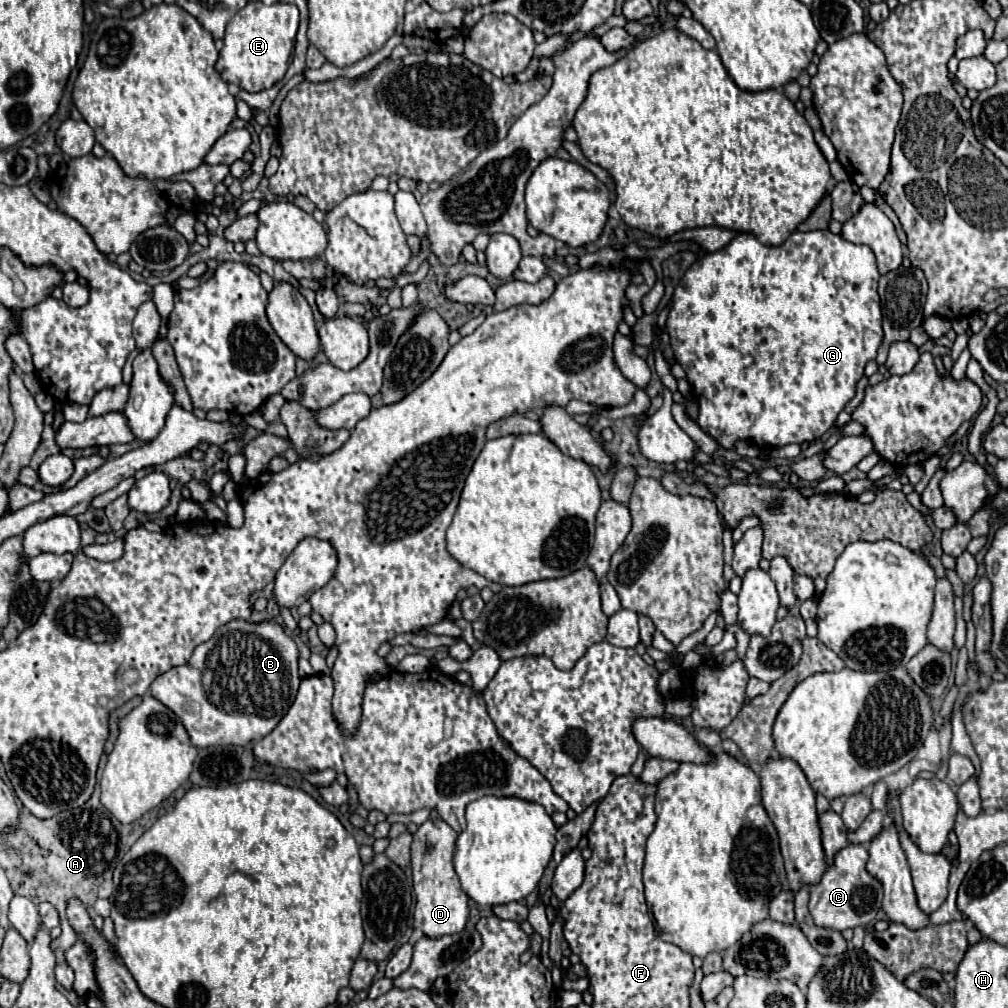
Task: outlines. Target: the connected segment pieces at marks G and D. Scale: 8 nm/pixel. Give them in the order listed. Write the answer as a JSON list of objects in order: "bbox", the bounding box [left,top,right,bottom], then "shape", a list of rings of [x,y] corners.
[{"bbox":[667,231,885,449],"shape":[[[795,231],[779,247],[767,247],[753,235],[739,233],[719,251],[699,257],[675,287],[667,315],[667,333],[675,359],[687,373],[687,381],[691,383],[699,403],[699,427],[725,449],[735,449],[737,441],[749,441],[757,447],[783,447],[789,443],[815,443],[817,439],[821,439],[835,425],[835,419],[845,409],[845,405],[855,397],[855,385],[863,377],[865,363],[875,359],[881,339],[885,337],[881,327],[881,301],[877,293],[877,281],[879,271],[873,251],[865,245],[853,245],[839,235],[833,235],[831,231]]]},{"bbox":[411,819,469,937],"shape":[[[427,819],[417,833],[413,835],[411,845],[411,867],[413,867],[413,889],[415,889],[415,927],[421,929],[427,937],[453,935],[465,929],[469,917],[469,897],[461,889],[459,877],[453,869],[453,849],[457,833],[441,819]]]}]

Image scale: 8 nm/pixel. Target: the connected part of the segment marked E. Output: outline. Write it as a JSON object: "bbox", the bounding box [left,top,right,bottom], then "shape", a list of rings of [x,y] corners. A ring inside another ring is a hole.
{"bbox":[215,1,299,91],"shape":[[[249,1],[231,21],[225,31],[225,45],[219,51],[215,69],[227,83],[235,83],[245,91],[263,91],[273,87],[289,69],[295,35],[299,27],[299,9],[289,3],[263,5],[261,1]]]}

